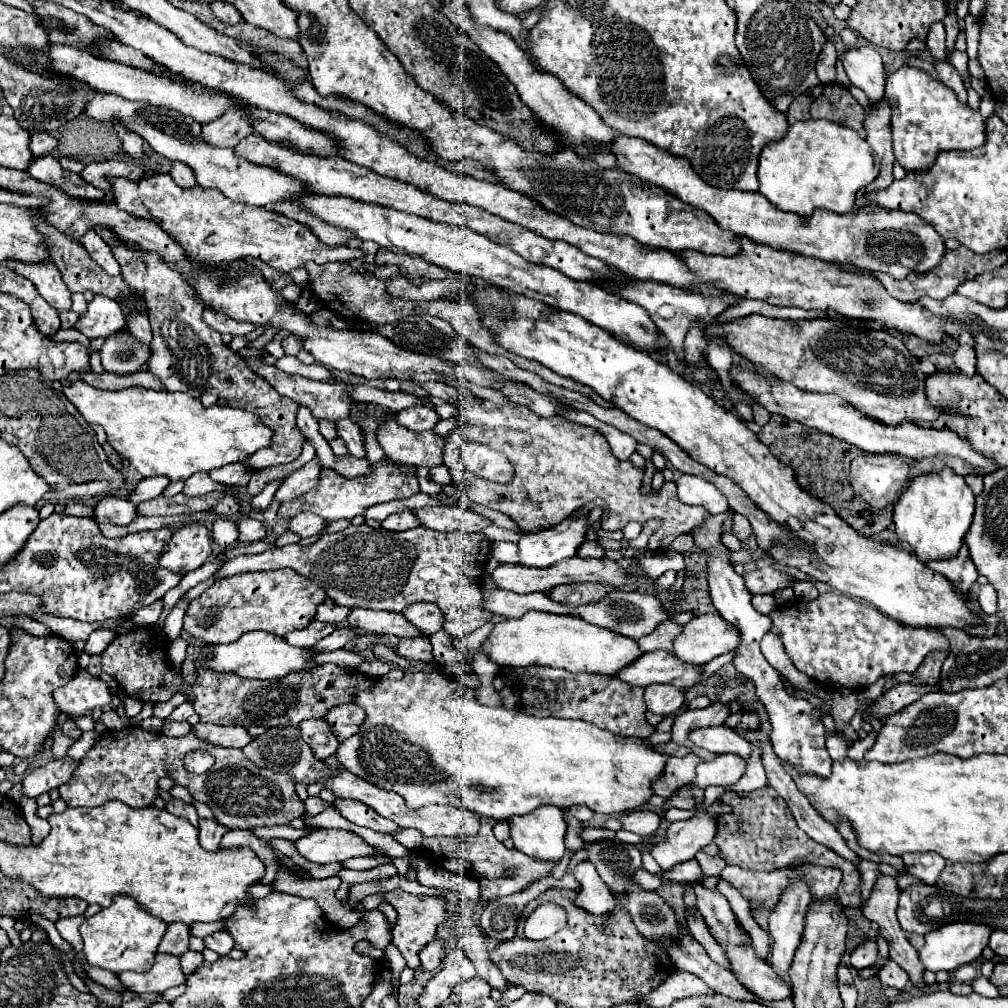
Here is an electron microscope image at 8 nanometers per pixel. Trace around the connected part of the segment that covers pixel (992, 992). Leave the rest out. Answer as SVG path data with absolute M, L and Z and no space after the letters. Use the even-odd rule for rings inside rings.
M980 976L980 978L976 978L974 982L972 982L972 988L978 992L978 994L986 994L988 998L1000 998L1000 992L998 992L998 988L992 984L992 982L988 982L988 978L984 978L984 976Z

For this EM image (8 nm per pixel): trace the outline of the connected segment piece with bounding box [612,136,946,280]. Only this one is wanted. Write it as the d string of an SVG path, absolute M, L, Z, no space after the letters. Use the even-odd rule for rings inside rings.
M618 136L612 144L622 170L640 176L648 184L656 184L676 198L708 212L716 224L736 236L750 238L758 244L768 244L776 250L788 250L818 258L824 262L852 264L860 270L884 272L894 280L908 276L910 272L930 272L940 264L946 246L942 236L920 216L910 212L892 212L882 208L858 208L854 206L848 214L834 214L828 210L816 210L810 218L798 214L782 212L774 208L766 196L760 192L740 192L740 190L720 190L706 184L680 156L672 156L662 148L656 148L648 140Z

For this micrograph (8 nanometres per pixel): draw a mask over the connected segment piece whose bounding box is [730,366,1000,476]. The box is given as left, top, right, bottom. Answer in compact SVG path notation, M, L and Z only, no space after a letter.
M734 366L730 370L730 374L732 374L732 382L736 382L752 400L758 400L768 412L780 414L780 416L790 418L790 420L798 420L810 428L820 430L820 432L828 432L828 434L832 434L848 444L862 448L864 452L872 452L872 454L886 454L888 452L888 454L898 454L898 456L906 456L912 460L934 458L938 454L956 456L956 458L962 458L966 464L970 464L976 470L976 474L980 474L980 476L986 476L988 472L996 472L1000 468L996 464L996 460L986 458L980 452L976 452L974 448L970 448L968 438L964 438L952 430L924 428L924 426L916 426L916 424L908 424L908 422L904 422L900 426L886 426L886 424L880 424L878 420L864 416L862 412L852 408L848 402L844 402L836 394L804 392L790 382L782 382L782 380L770 382L764 376L760 376L758 372L750 372L744 368L734 368Z

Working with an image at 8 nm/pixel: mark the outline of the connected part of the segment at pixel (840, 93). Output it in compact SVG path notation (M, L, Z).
M826 84L822 96L810 108L812 118L824 118L856 130L866 138L864 130L864 108L856 102L848 88L840 84Z

